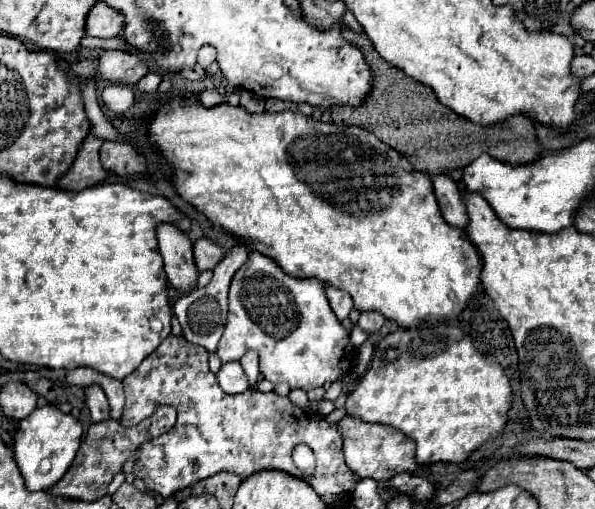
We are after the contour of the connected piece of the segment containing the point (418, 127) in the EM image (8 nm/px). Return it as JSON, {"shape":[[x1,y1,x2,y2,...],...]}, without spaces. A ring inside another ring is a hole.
{"shape":[[345,28,343,36,363,50,367,64,373,70,373,90,361,106,331,108,329,112,333,122,359,126,367,132,373,132,377,138,381,138,381,142,405,154,413,168,417,168,419,172,427,172,429,176,439,176,445,172,449,174,455,168,467,166,481,154,487,154,511,166,531,164,541,156,541,146,537,142,535,128,529,118,515,116,503,124,489,128,471,124,467,118,443,106,429,86,423,86,421,82,405,76,405,72,397,66,385,62,365,34,357,34]]}

